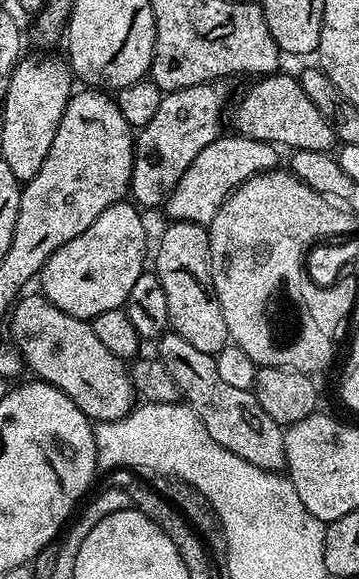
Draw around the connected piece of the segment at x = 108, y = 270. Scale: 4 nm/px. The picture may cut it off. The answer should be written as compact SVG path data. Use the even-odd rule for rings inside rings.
M131 202L109 206L89 230L77 234L73 242L65 242L61 250L48 258L37 277L37 284L43 287L41 295L57 310L88 322L97 314L105 314L105 310L123 308L133 282L145 270L143 259L149 256L147 228L139 215L140 209Z

